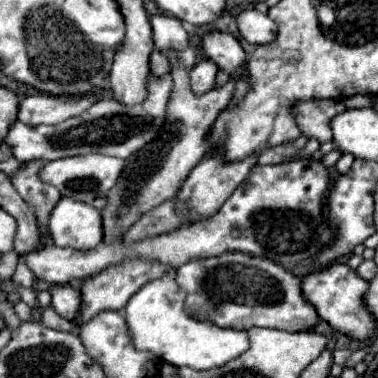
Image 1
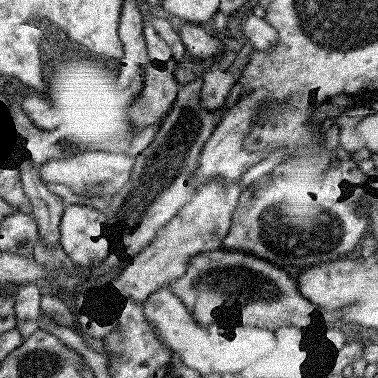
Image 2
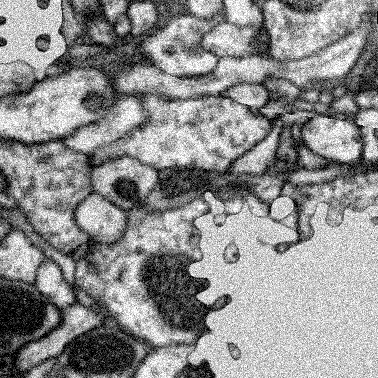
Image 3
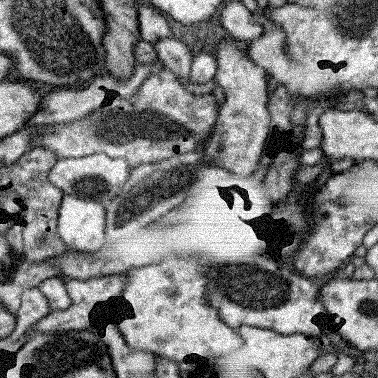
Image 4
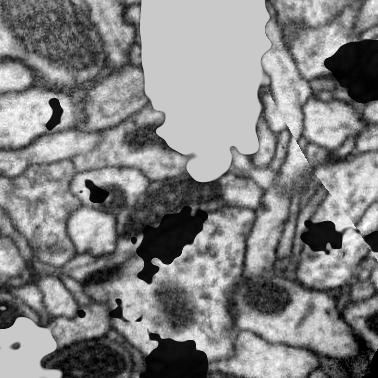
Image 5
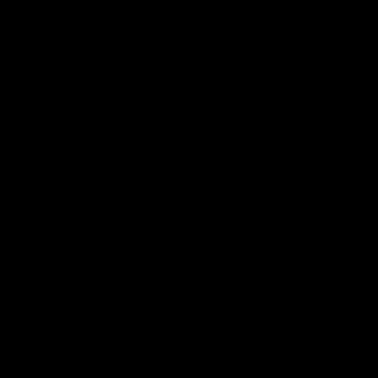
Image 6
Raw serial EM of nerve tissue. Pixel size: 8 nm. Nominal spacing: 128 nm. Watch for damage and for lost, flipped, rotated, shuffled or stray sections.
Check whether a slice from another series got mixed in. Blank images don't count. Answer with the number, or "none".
none

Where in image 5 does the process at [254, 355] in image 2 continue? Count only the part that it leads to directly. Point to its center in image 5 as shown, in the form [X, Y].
[172, 303]

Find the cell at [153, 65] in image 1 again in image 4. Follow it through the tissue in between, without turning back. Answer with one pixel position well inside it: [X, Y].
[145, 53]

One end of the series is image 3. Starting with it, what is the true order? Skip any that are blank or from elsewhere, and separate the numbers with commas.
3, 5, 4, 1, 2

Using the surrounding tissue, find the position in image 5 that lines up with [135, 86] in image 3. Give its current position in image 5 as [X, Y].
[132, 94]

